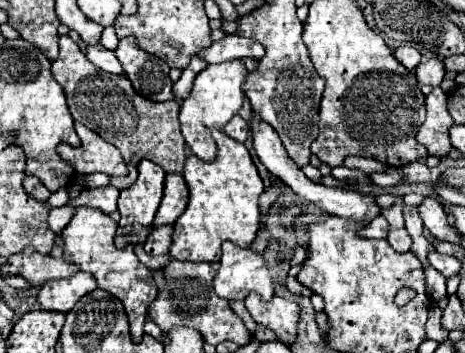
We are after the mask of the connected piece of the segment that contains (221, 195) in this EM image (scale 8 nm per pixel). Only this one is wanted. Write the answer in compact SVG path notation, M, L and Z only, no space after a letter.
M213 130L219 154L213 162L189 156L183 178L189 186L187 210L175 222L169 256L189 262L219 262L225 240L239 248L249 248L259 230L259 196L265 190L257 168L241 142L235 142L221 130Z

